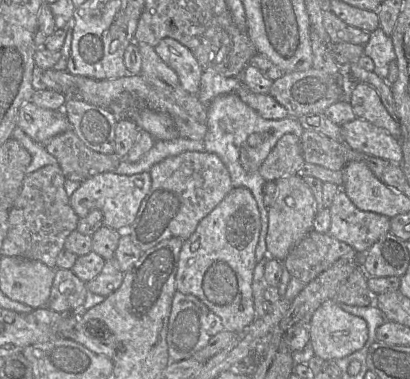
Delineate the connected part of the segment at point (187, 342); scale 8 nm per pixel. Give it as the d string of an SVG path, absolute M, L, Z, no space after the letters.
M176 291L172 300L167 328L167 346L171 362L192 357L204 348L209 339L224 330L222 321L200 299L191 294Z

